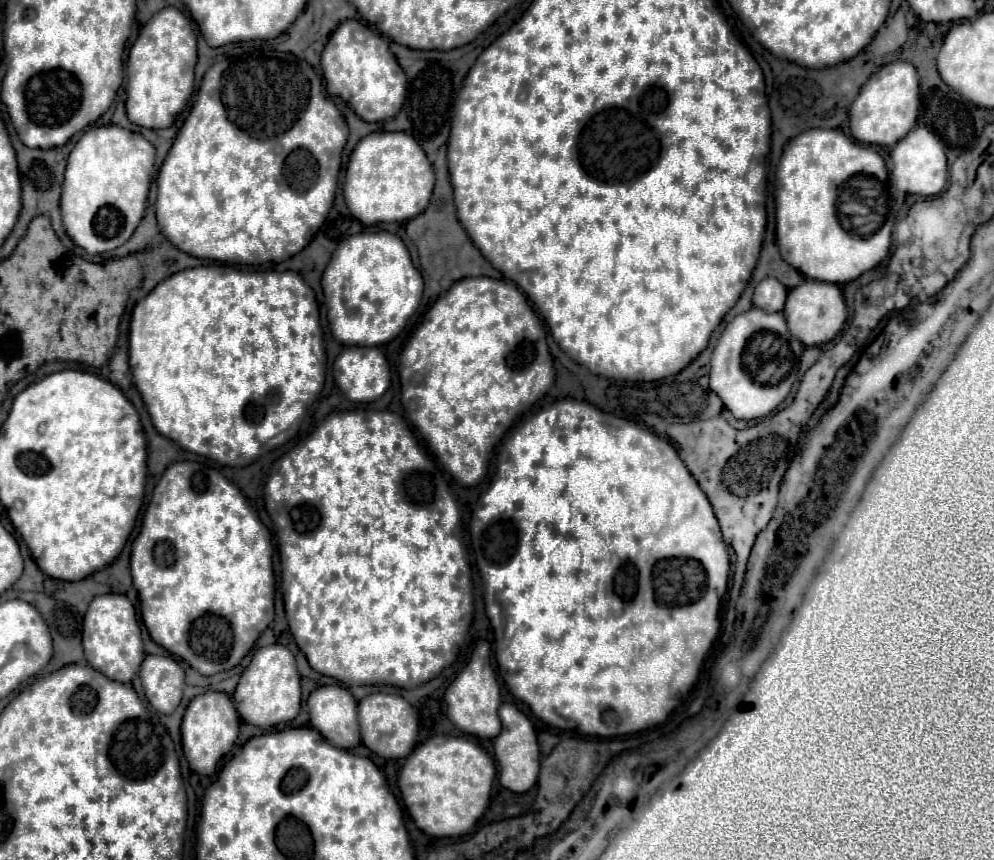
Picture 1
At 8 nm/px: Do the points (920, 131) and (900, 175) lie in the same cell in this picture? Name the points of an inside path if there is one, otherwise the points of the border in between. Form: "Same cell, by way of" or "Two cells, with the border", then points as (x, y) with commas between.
Same cell, by way of (920, 157)

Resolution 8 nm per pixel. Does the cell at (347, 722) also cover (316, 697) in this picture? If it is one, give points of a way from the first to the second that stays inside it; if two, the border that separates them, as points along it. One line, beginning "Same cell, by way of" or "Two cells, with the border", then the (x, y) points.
Same cell, by way of (322, 716)

